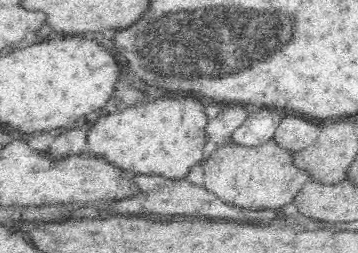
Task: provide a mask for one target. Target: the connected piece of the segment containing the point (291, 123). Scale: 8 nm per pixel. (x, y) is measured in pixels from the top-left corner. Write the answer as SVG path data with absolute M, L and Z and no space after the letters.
M292 113L282 119L274 140L284 145L287 150L297 152L315 141L319 128L309 117Z

